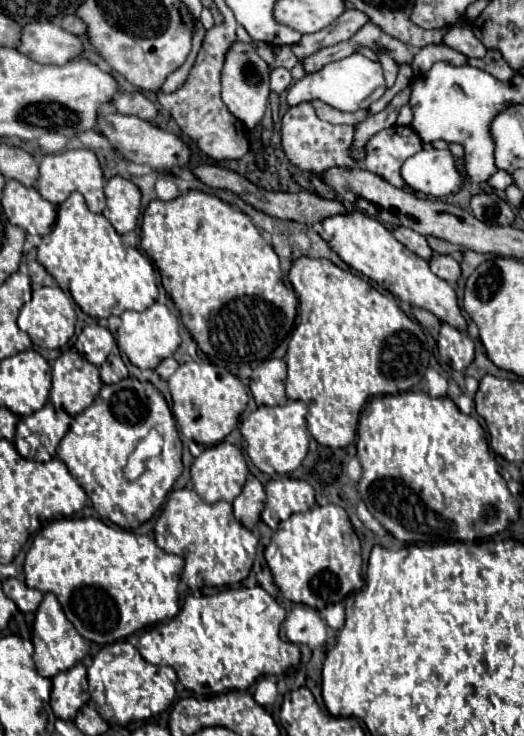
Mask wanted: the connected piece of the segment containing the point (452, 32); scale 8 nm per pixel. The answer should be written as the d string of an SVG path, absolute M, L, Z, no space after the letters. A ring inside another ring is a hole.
M454 25L444 35L442 43L446 43L448 47L460 51L468 59L472 59L472 57L484 57L484 53L486 53L486 47L474 37L470 25Z

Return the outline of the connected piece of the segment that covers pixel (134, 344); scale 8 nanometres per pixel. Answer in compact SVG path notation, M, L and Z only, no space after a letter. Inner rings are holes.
M154 303L144 311L124 311L120 317L122 317L122 325L118 327L116 343L118 343L118 349L126 353L132 365L140 369L156 369L156 365L162 359L170 357L178 349L180 345L178 317L172 315L166 305Z

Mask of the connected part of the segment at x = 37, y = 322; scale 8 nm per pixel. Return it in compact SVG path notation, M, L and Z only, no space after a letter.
M40 287L32 293L32 299L22 307L18 317L18 327L28 333L36 347L58 349L68 343L68 339L75 334L77 315L72 298L64 293L60 287Z

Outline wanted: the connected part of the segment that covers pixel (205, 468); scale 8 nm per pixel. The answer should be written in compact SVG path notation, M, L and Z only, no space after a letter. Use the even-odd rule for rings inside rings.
M222 441L218 445L212 445L212 447L204 449L202 455L194 459L194 463L190 467L190 475L194 491L206 503L216 503L216 501L222 501L222 499L232 503L240 495L242 485L246 483L248 465L244 461L242 451L236 445L232 445L228 441Z

